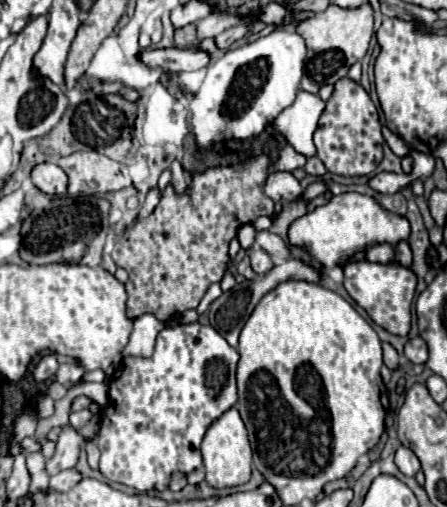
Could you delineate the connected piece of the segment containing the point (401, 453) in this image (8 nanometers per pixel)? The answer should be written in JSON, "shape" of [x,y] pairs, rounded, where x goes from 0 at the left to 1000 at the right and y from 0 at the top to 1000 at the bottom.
{"shape":[[[895,878],[890,890],[886,890],[886,917],[890,917],[890,925],[895,925],[904,937],[913,937],[913,941],[926,941],[926,937],[940,929],[940,909],[935,909],[935,901],[931,901],[913,882],[904,882],[904,878]]]}

